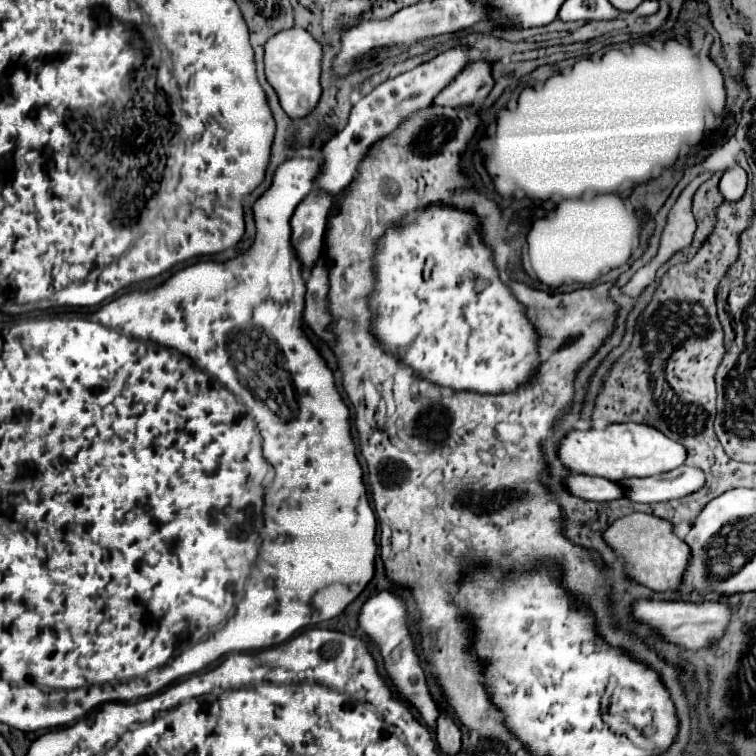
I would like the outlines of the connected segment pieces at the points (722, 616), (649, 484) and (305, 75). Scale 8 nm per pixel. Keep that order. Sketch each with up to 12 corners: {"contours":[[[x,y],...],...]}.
{"contours":[[[636,601],[634,619],[690,651],[730,625],[728,601]],[[694,465],[660,477],[628,479],[628,499],[662,503],[700,491]],[[302,27],[264,47],[266,79],[292,119],[320,101],[322,45]]]}

